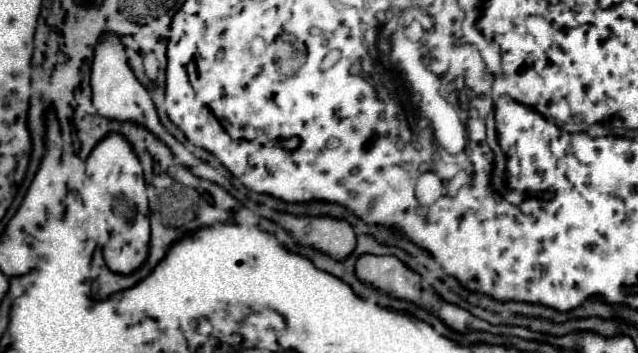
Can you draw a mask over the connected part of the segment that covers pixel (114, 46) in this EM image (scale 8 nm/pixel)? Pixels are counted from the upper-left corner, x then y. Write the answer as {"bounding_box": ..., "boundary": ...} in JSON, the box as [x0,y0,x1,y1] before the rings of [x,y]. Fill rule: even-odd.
{"bounding_box":[91,33,161,137],"boundary":[[[103,33],[103,37],[99,39],[99,45],[95,47],[95,57],[93,57],[93,65],[91,65],[91,91],[93,91],[93,105],[103,117],[145,125],[153,135],[159,137],[161,121],[157,117],[151,95],[139,83],[135,73],[131,71],[127,53],[125,53],[125,45],[123,45],[121,37],[115,33]]]}

